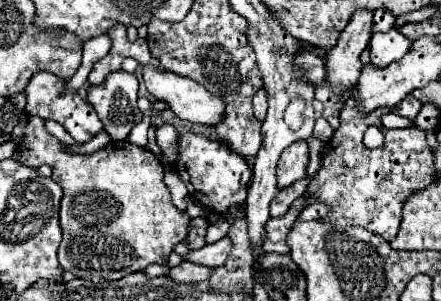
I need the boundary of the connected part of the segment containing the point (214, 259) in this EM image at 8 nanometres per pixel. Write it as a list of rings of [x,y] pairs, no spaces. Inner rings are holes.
[[[223,237],[223,239],[209,243],[197,251],[191,251],[185,259],[191,259],[193,263],[201,263],[201,265],[209,265],[209,267],[219,267],[229,259],[231,249],[233,249],[231,239]]]

